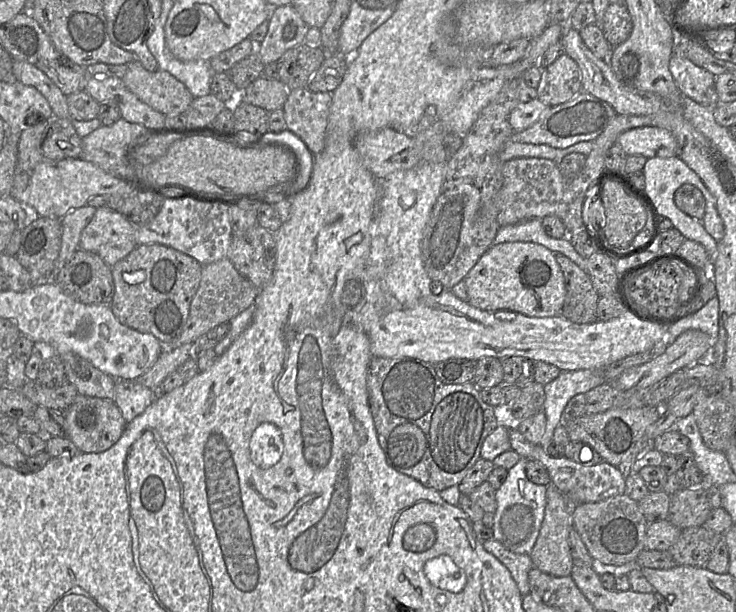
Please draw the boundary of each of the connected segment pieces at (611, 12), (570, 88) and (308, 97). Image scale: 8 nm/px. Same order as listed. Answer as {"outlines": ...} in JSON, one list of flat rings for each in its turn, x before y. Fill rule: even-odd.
{"outlines":[[[610,3,599,25,612,47,622,44,632,32,631,16,624,3]],[[567,54,542,67,537,99,547,107,565,103,582,91,581,71]],[[299,88,289,91,283,106,287,129,301,138,314,156,322,152,325,146,331,104,332,93,313,92,308,88]]]}

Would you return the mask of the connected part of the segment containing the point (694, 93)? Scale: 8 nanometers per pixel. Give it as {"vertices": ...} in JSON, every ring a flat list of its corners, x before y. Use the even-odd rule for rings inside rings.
{"vertices":[[677,53,670,58,669,70,683,96,706,107,720,104,711,72]]}

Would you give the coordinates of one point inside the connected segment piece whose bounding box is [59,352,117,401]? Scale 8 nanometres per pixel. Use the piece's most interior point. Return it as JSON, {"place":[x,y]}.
{"place":[89,381]}

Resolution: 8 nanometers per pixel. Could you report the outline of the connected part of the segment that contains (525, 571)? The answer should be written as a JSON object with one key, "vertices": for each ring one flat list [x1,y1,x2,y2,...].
{"vertices":[[494,539,481,542,483,548,496,557,509,570,521,596,528,595,530,593,528,576,530,570,534,567,530,555,514,553]]}

